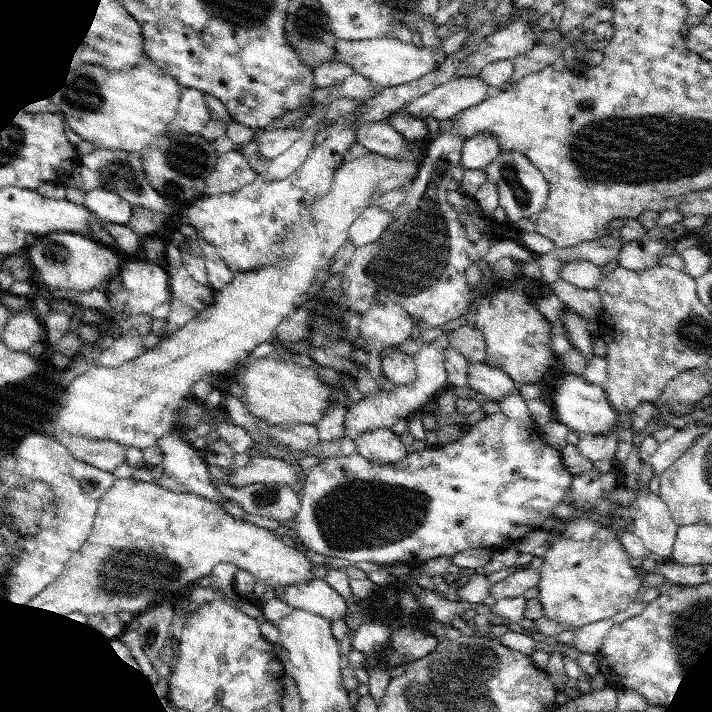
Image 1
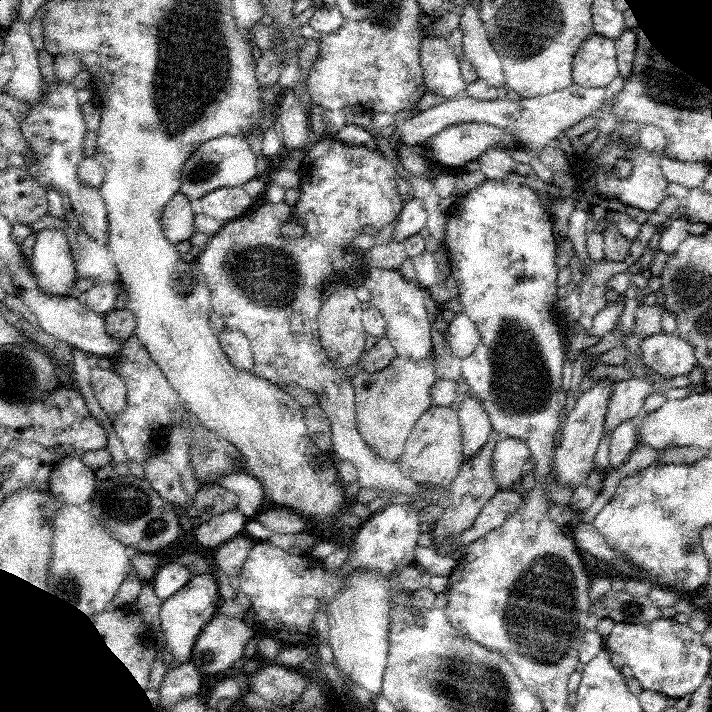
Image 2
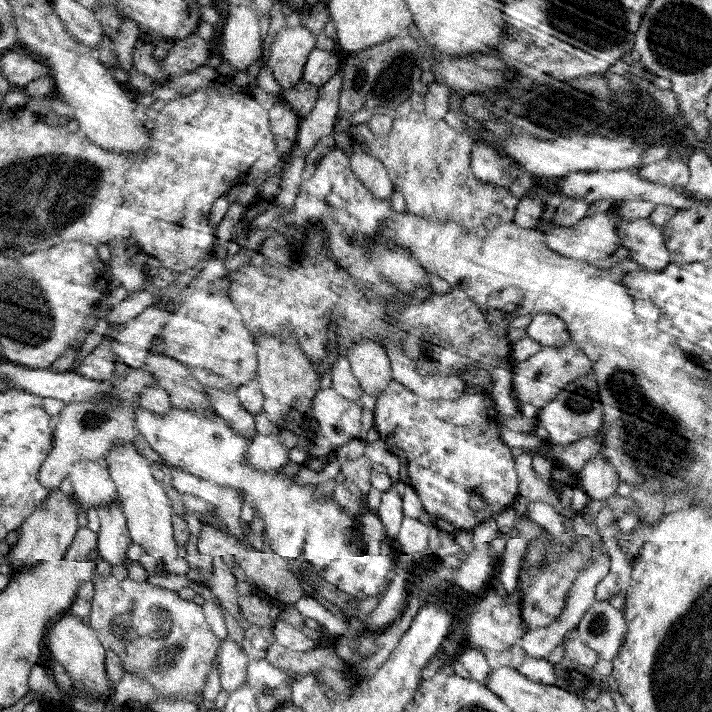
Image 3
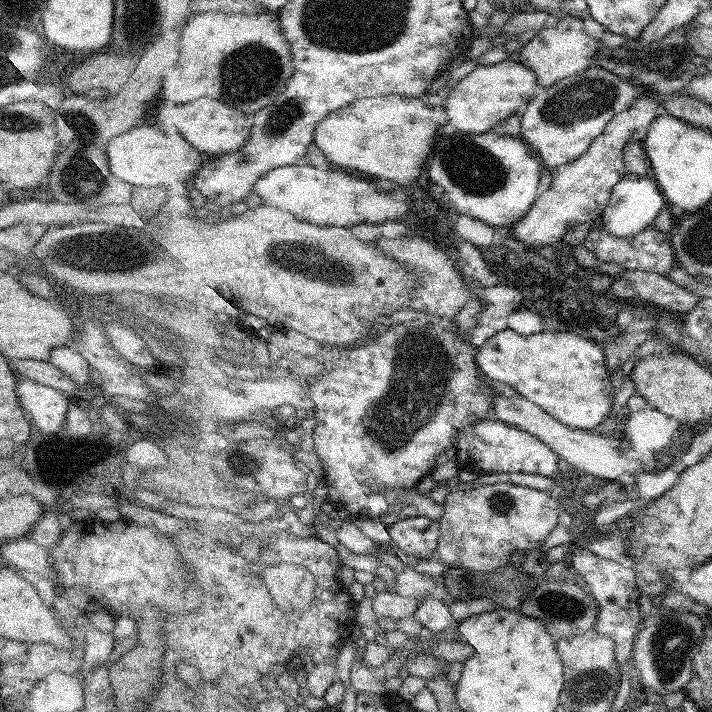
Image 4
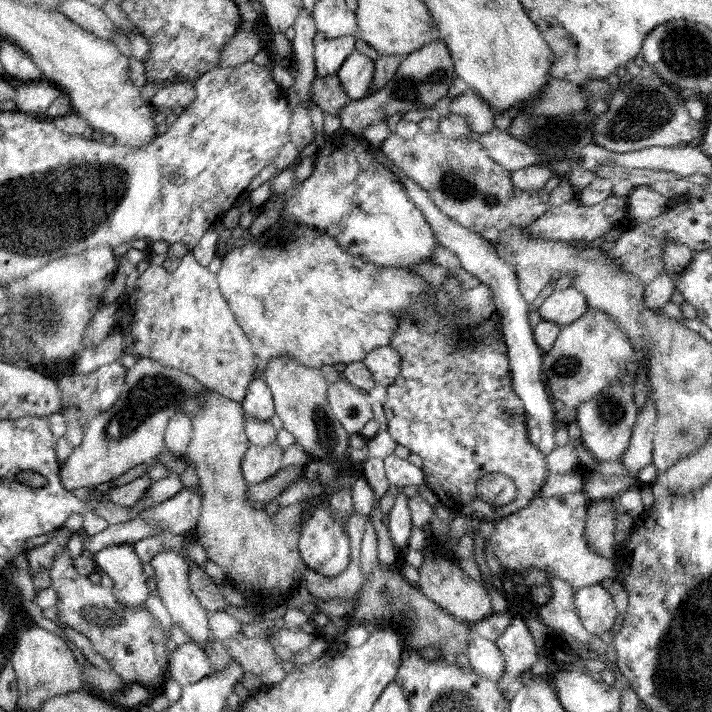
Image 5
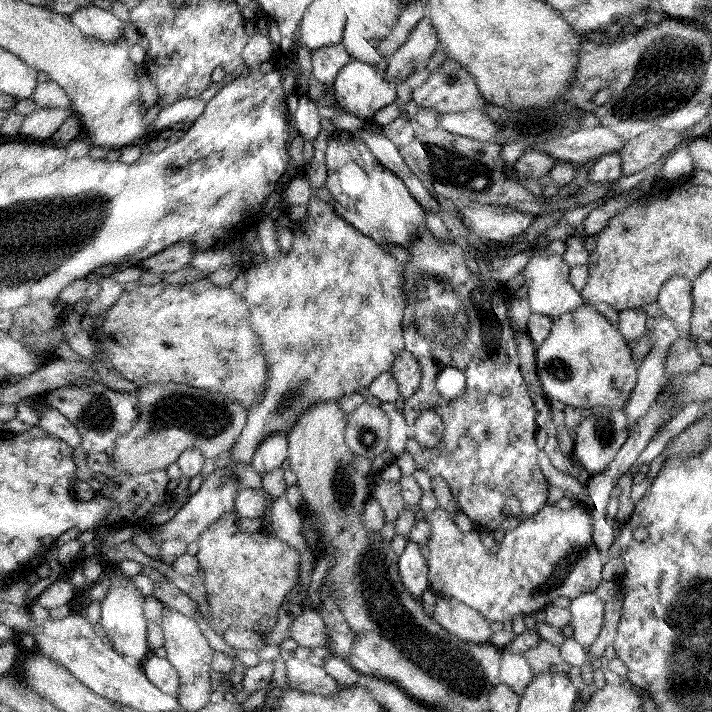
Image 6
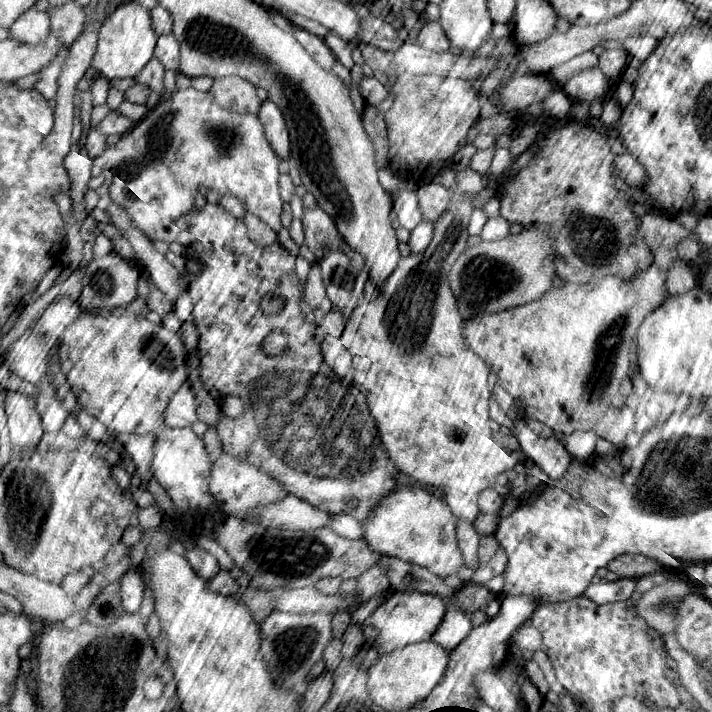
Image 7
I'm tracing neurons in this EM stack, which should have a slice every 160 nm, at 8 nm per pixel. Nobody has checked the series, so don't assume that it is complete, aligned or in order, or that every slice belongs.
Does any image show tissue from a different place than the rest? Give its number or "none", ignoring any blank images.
4

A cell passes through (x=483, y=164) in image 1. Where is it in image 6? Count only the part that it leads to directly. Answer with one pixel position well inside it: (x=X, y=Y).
(x=550, y=293)

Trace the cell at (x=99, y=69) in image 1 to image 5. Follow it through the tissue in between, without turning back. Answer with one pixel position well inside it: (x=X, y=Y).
(x=391, y=18)

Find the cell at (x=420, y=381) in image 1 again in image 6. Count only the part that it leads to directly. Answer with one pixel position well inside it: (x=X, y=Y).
(x=368, y=427)

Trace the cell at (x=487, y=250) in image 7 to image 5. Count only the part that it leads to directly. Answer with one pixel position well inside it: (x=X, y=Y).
(x=127, y=435)

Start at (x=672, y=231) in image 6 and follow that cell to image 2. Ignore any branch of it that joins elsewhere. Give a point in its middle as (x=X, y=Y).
(x=23, y=200)

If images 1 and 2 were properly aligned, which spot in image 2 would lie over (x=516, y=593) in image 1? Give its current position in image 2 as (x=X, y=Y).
(x=616, y=228)

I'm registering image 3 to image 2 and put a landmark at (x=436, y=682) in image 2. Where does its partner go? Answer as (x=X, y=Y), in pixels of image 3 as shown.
(x=46, y=181)

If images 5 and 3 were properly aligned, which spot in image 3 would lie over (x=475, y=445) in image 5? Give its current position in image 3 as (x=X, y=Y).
(x=454, y=448)

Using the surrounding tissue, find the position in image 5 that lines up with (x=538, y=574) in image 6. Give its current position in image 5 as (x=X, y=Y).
(x=531, y=552)

